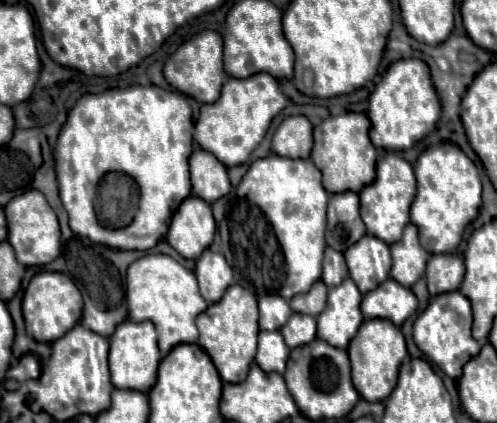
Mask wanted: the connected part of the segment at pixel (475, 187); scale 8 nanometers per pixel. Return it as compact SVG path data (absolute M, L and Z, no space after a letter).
M443 142L425 150L413 164L417 176L417 196L411 204L411 222L419 228L419 242L429 254L453 254L463 238L463 230L477 218L481 206L481 180L475 164L459 146Z

